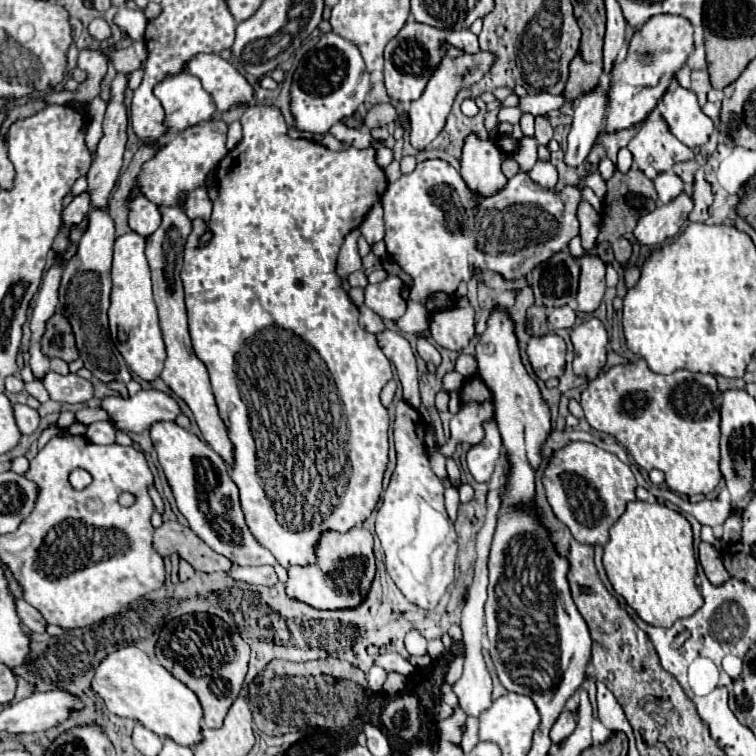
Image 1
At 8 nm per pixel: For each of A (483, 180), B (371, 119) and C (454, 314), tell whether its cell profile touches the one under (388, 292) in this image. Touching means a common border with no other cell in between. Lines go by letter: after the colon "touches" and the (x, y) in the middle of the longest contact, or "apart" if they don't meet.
A: apart
B: apart
C: apart

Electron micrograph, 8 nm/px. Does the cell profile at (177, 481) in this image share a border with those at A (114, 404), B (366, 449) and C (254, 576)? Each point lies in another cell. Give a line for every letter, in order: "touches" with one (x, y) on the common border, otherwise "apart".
A: touches (160, 421)
B: touches (242, 510)
C: touches (253, 566)

